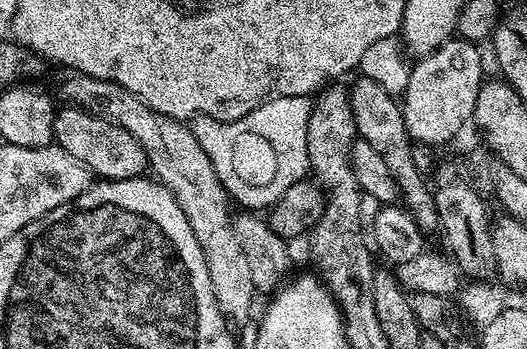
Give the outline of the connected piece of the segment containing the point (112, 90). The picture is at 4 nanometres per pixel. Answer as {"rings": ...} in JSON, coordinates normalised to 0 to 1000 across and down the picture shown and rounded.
{"rings":[[[159,206],[127,212],[112,241],[112,275],[121,301],[175,321],[178,332],[245,372],[245,384],[260,395],[275,430],[292,513],[328,556],[336,590],[343,590],[343,613],[351,613],[351,636],[359,636],[359,659],[366,659],[366,682],[374,682],[374,705],[381,705],[412,877],[440,931],[465,926],[476,905],[476,868],[488,857],[480,774],[472,774],[472,739],[465,716],[457,716],[438,645],[442,605],[431,547],[423,542],[397,441],[381,424],[381,407],[374,407],[361,364],[349,347],[298,327],[298,315],[218,235],[176,223]]]}

